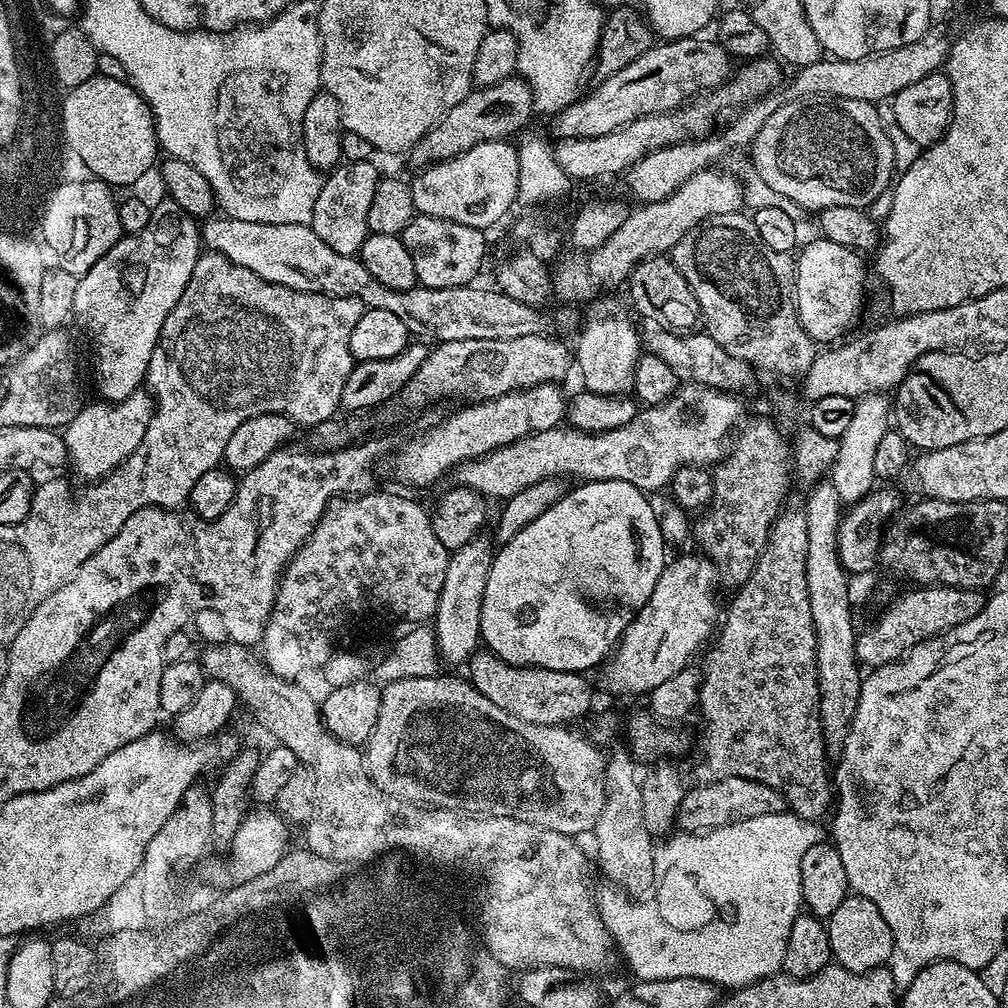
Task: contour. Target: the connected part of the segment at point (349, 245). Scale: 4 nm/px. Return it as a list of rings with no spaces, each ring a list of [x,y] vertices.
[[[372,160],[353,164],[344,162],[323,177],[318,190],[318,202],[314,202],[310,226],[314,234],[318,234],[318,238],[322,238],[326,246],[330,246],[330,250],[338,250],[338,254],[356,256],[364,245],[364,240],[370,235],[367,226],[370,204],[382,179],[382,173],[374,165]]]

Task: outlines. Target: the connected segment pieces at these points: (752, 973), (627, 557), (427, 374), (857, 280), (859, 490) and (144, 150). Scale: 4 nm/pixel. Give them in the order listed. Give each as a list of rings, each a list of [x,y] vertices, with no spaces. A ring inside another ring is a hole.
[[[791,810],[775,812],[774,814],[762,814],[762,818],[746,818],[742,822],[727,824],[721,828],[709,828],[707,832],[699,834],[672,834],[663,841],[662,871],[655,885],[656,892],[656,916],[664,923],[664,928],[652,928],[652,908],[648,904],[640,904],[639,899],[633,898],[619,886],[607,886],[599,889],[598,903],[600,905],[600,917],[606,926],[606,930],[612,935],[615,951],[628,963],[628,968],[633,972],[636,980],[665,980],[666,978],[700,978],[716,985],[720,990],[735,990],[745,988],[748,984],[758,982],[767,976],[775,976],[783,969],[786,958],[786,938],[790,938],[790,926],[794,926],[797,916],[802,912],[800,899],[800,867],[802,866],[802,854],[810,850],[810,846],[825,843],[826,832],[820,829],[821,825],[814,820],[803,820]]]
[[[590,480],[573,487],[546,514],[534,518],[510,542],[499,545],[492,558],[492,573],[486,578],[486,594],[488,600],[488,636],[487,638],[520,638],[520,667],[542,667],[546,670],[587,673],[587,668],[595,669],[612,655],[620,635],[630,626],[630,622],[646,606],[650,594],[654,594],[656,579],[662,574],[666,563],[664,548],[666,541],[660,529],[658,512],[652,509],[647,495],[639,488],[630,486],[630,482],[621,480]]]
[[[548,334],[539,336],[527,336],[526,338],[506,338],[505,340],[463,340],[462,342],[437,343],[429,351],[426,362],[418,366],[418,374],[402,386],[396,399],[387,405],[386,411],[394,419],[400,420],[411,412],[420,412],[439,400],[464,400],[460,402],[472,402],[481,400],[492,400],[495,396],[501,396],[507,392],[516,392],[520,388],[529,388],[535,384],[555,384],[563,381],[567,374],[568,367],[571,369],[574,364],[574,356],[560,340],[551,340]]]
[[[816,238],[816,248],[808,250],[805,246],[801,247],[795,257],[794,295],[798,322],[802,322],[802,330],[806,330],[817,345],[831,345],[853,331],[851,328],[860,316],[860,303],[864,300],[864,280],[860,277],[859,259],[861,257],[853,249],[843,248],[823,238]],[[812,280],[816,283],[813,288]]]
[[[872,392],[868,396],[861,396],[854,406],[854,419],[849,423],[846,434],[842,434],[838,441],[836,461],[830,469],[830,479],[838,498],[845,505],[851,506],[873,491],[878,477],[874,474],[874,458],[882,434],[890,431],[890,400],[887,395]]]
[[[92,76],[65,97],[62,113],[66,118],[66,135],[95,179],[109,186],[132,184],[151,170],[152,163],[153,168],[157,163],[152,111],[127,80]]]

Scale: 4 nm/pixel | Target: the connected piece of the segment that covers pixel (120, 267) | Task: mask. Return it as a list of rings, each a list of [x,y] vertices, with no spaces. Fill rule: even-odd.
[[[164,198],[161,199],[160,205],[153,207],[152,217],[149,218],[149,225],[141,232],[132,235],[121,235],[106,254],[102,254],[102,258],[98,258],[98,262],[94,262],[94,266],[90,266],[90,270],[86,270],[84,276],[79,277],[76,287],[70,292],[70,312],[82,327],[88,331],[88,336],[92,339],[92,352],[96,355],[96,388],[101,392],[105,401],[125,400],[130,398],[130,394],[141,391],[142,385],[148,379],[148,367],[150,366],[150,354],[154,354],[154,346],[160,337],[162,326],[166,322],[166,318],[170,314],[170,310],[174,310],[174,306],[178,306],[178,298],[182,298],[182,290],[186,290],[186,282],[190,282],[190,274],[194,274],[194,266],[198,262],[198,258],[202,254],[202,228],[198,223],[197,217],[187,216],[186,213],[178,206],[178,202]]]

